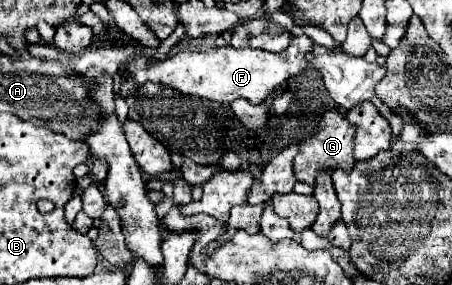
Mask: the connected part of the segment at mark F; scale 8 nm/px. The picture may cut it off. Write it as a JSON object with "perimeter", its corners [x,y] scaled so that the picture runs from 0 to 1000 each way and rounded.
{"perimeter":[[[662,126],[648,133],[635,175],[626,175],[622,189],[564,168],[520,175],[515,161],[502,161],[502,168],[462,168],[454,182],[396,175],[392,189],[352,225],[334,225],[334,211],[321,196],[299,196],[281,232],[290,274],[272,288],[268,337],[272,344],[285,337],[294,316],[303,316],[303,302],[321,288],[361,288],[378,309],[392,309],[405,330],[427,330],[471,358],[515,358],[524,344],[542,344],[555,365],[577,365],[604,316],[626,302],[639,274],[679,253],[684,182],[692,182],[692,140],[679,126]]]}

